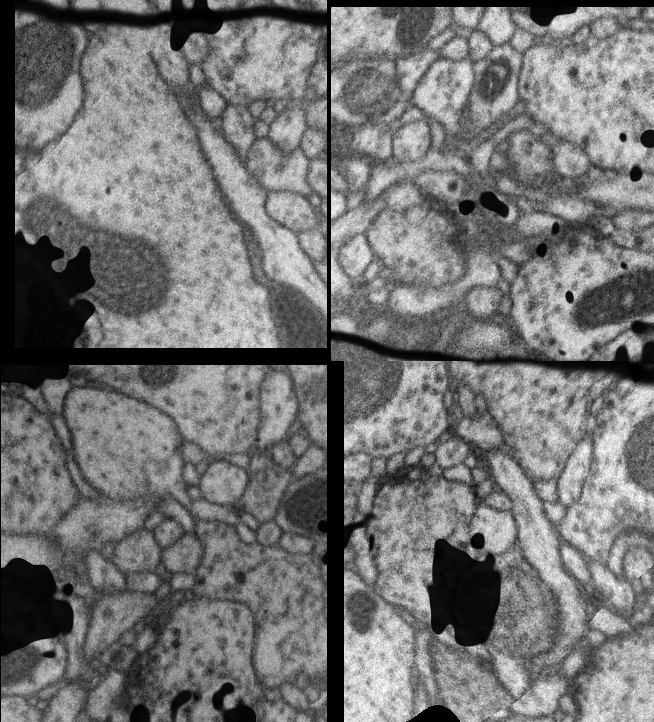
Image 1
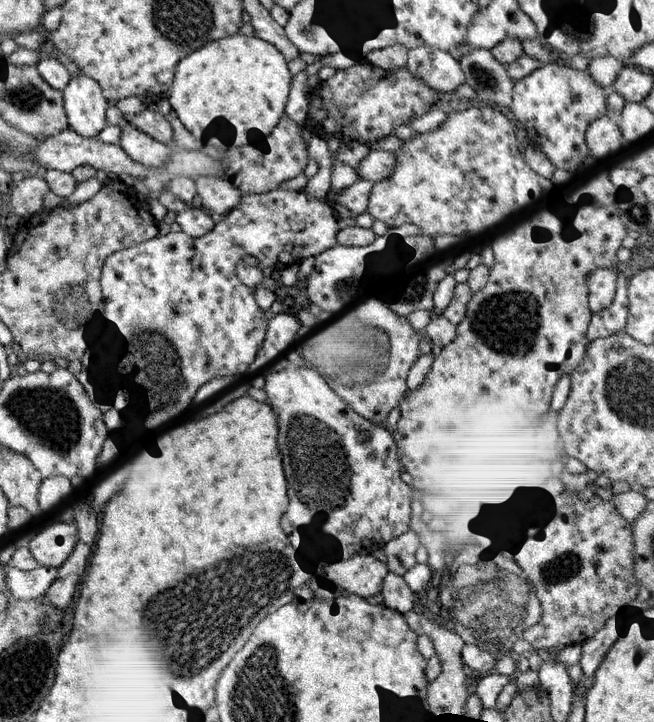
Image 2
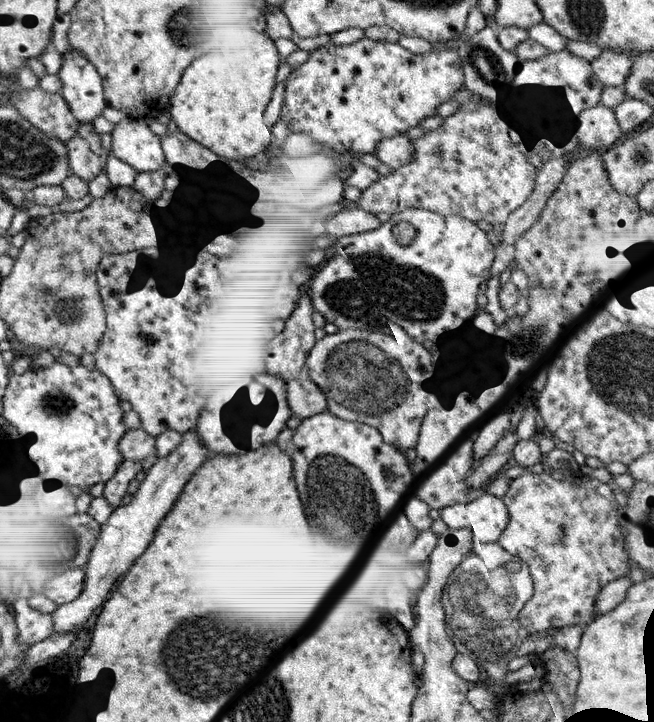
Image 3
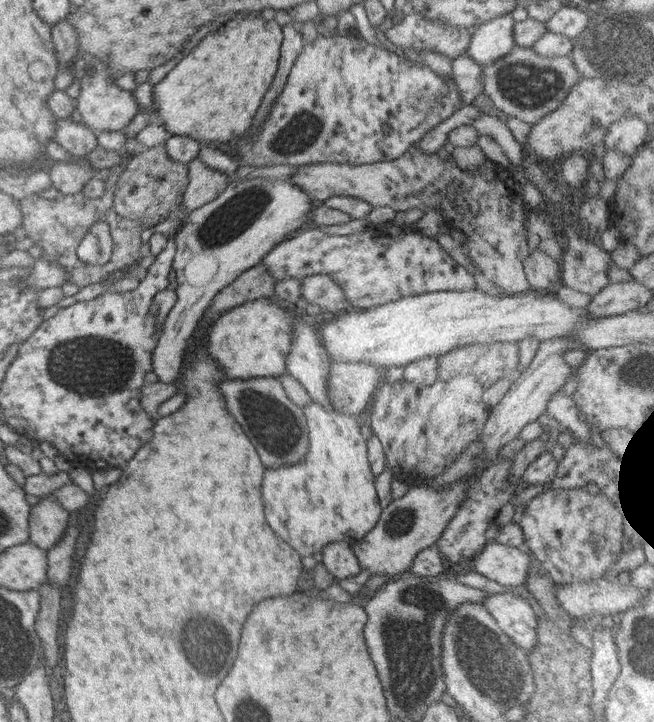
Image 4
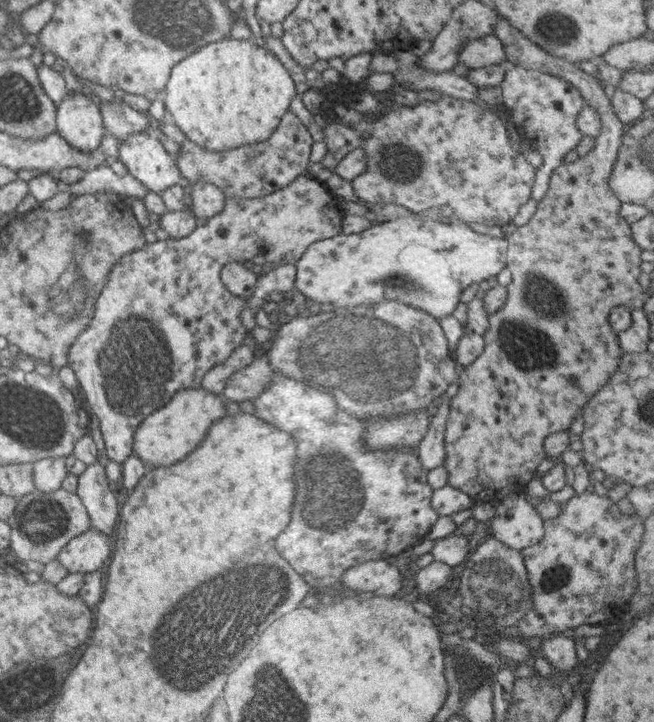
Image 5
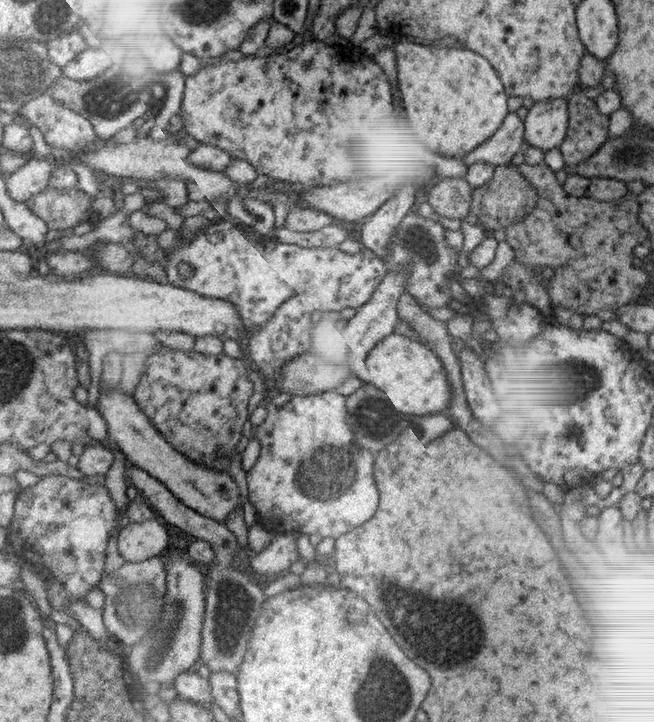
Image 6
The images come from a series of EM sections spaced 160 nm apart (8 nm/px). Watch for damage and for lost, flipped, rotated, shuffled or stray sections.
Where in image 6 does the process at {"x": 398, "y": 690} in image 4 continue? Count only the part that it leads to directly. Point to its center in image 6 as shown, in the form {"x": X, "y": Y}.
{"x": 233, "y": 604}

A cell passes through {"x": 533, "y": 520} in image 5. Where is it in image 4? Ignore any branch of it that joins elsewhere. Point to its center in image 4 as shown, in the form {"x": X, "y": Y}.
{"x": 507, "y": 566}

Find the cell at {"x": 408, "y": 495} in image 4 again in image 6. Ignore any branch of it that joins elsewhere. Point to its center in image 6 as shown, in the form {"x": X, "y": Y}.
{"x": 215, "y": 496}

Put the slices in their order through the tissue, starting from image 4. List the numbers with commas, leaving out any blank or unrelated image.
4, 6, 1, 3, 2, 5

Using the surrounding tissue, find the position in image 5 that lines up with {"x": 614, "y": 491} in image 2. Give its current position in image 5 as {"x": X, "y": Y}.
{"x": 631, "y": 492}

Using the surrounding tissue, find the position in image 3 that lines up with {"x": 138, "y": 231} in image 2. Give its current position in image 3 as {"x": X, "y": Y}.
{"x": 144, "y": 239}

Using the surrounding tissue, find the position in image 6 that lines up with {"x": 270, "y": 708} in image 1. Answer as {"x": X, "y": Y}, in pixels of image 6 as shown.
{"x": 585, "y": 351}

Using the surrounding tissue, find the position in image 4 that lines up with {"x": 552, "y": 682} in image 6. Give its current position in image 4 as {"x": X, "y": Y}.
{"x": 111, "y": 665}

